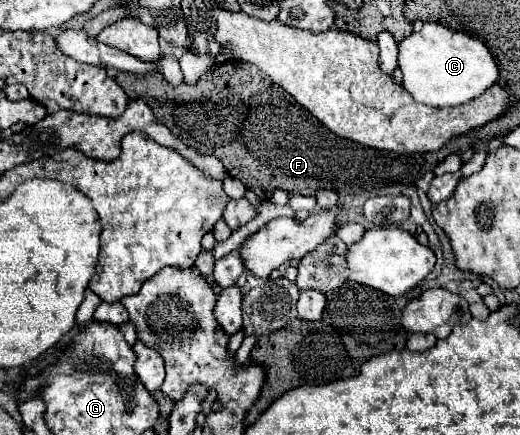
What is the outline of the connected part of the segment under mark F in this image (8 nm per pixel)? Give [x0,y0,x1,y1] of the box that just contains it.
[116,60,448,200]

